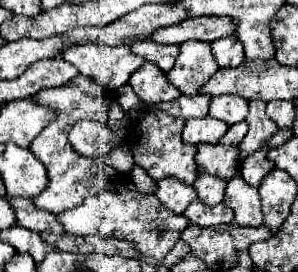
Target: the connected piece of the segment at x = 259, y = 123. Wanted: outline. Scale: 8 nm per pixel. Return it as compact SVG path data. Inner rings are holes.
M251 101L249 103L249 115L245 121L249 123L249 133L237 145L237 149L239 149L237 165L243 163L245 157L249 157L251 153L263 149L267 145L269 137L273 137L277 133L277 125L273 125L269 115L265 113L265 101Z

